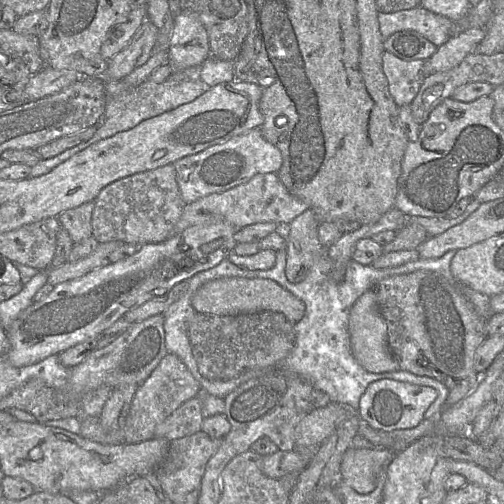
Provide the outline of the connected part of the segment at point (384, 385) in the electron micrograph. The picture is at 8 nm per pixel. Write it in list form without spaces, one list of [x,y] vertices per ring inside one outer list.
[[[384,378],[367,386],[359,401],[358,416],[374,429],[386,432],[414,428],[422,422],[436,397],[437,391],[432,387]]]

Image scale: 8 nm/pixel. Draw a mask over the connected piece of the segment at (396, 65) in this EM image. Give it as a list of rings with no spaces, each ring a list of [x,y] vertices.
[[[388,51],[382,55],[382,68],[389,92],[398,107],[410,105],[425,79],[424,60],[405,61]]]

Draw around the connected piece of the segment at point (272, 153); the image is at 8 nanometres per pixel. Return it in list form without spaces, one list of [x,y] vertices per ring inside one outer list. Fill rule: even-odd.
[[[256,128],[172,164],[176,169],[181,197],[189,204],[209,194],[221,193],[244,184],[256,174],[278,173],[282,163],[280,150],[265,140],[261,129]]]

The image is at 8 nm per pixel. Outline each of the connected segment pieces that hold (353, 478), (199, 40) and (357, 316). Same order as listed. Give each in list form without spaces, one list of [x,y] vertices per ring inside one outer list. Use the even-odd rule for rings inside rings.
[[[384,447],[349,448],[342,459],[341,474],[343,481],[359,494],[371,493],[384,468],[394,454]]]
[[[191,9],[174,16],[174,27],[168,47],[168,63],[174,70],[200,66],[210,56],[205,26]]]
[[[374,290],[365,292],[353,304],[348,320],[348,333],[351,352],[365,370],[372,373],[385,373],[400,369],[398,361],[388,346],[387,324],[379,311]]]

